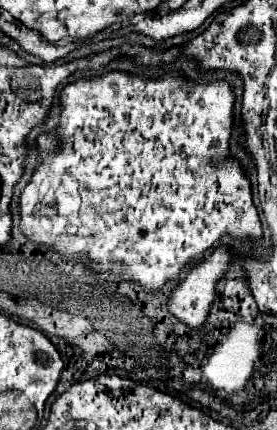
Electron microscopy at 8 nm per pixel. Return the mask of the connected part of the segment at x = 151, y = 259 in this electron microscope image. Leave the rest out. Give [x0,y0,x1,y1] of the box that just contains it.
[19,72,261,292]

